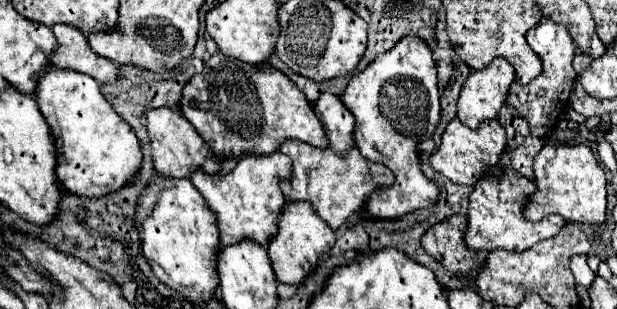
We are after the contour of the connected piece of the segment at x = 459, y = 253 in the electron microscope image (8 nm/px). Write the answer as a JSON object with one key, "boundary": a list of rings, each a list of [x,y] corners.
{"boundary":[[[452,216],[442,224],[434,224],[422,236],[422,248],[452,274],[470,274],[478,270],[488,256],[484,250],[474,252],[466,246],[466,226],[466,216]]]}

